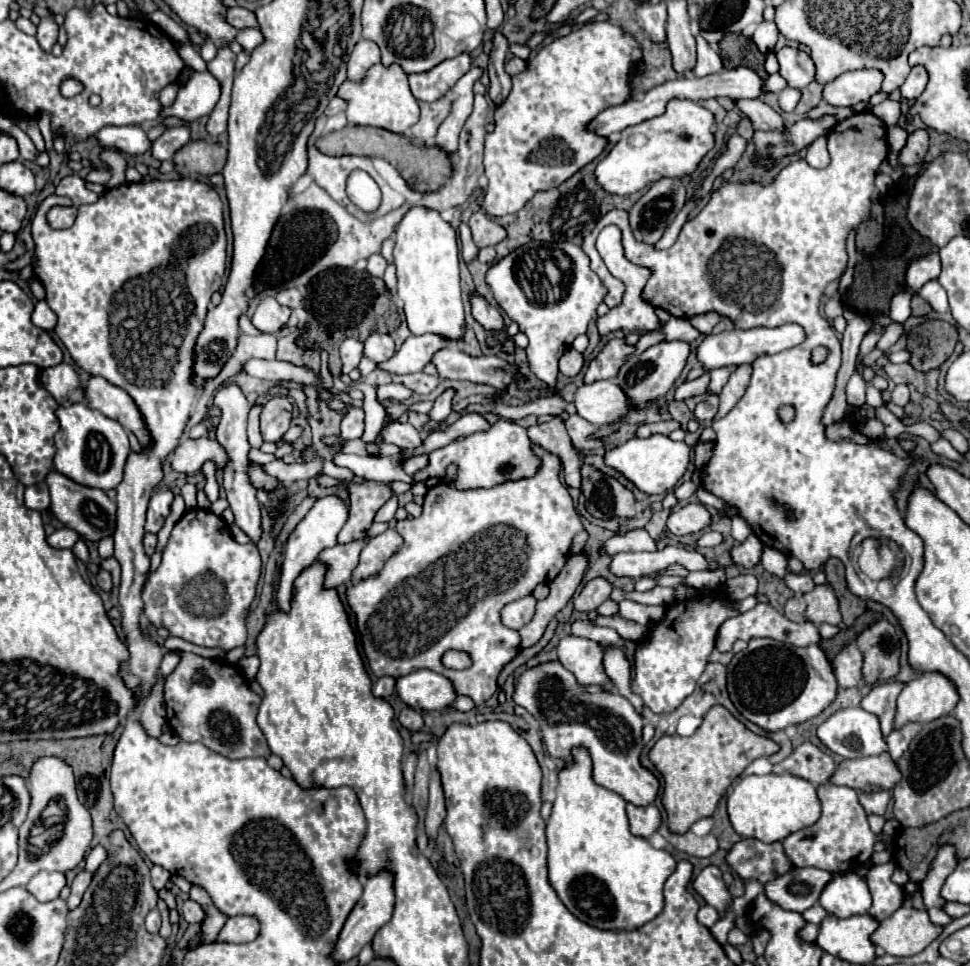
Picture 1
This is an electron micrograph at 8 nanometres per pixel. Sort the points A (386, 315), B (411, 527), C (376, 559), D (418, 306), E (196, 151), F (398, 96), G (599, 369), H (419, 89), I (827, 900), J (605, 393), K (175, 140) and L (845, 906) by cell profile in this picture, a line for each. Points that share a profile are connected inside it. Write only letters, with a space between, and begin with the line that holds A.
A
B
C
D
E
F
G
H
I L
J
K

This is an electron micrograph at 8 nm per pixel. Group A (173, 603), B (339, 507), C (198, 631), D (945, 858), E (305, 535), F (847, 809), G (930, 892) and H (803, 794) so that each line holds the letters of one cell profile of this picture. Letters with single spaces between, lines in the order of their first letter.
A C
B E
D G
F
H

